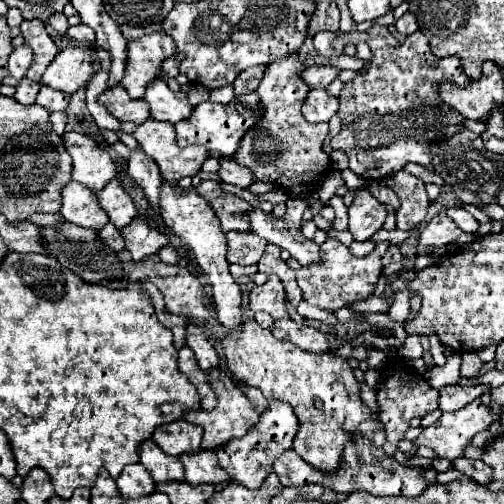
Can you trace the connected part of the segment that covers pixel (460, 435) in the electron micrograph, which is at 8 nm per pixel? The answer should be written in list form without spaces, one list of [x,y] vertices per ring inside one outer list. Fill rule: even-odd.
[[[480,399],[472,401],[460,411],[442,413],[442,417],[422,431],[412,443],[430,447],[438,457],[454,461],[464,455],[464,449],[472,445],[472,437],[480,431],[486,431],[494,421],[500,419],[500,413],[486,407]]]

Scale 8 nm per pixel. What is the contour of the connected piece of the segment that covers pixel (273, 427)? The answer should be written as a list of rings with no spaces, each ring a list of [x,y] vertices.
[[[270,401],[268,409],[262,413],[256,429],[248,431],[242,439],[232,439],[226,447],[218,449],[220,467],[228,471],[228,475],[248,489],[260,489],[264,479],[272,473],[272,465],[280,453],[292,449],[292,441],[298,433],[298,417],[294,415],[292,407],[282,401]]]

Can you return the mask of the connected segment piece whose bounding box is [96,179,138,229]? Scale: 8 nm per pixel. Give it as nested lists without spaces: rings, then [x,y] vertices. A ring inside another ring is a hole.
[[[110,181],[98,195],[98,201],[100,205],[106,209],[110,221],[122,229],[124,225],[130,225],[136,217],[138,217],[138,211],[132,203],[132,197],[122,189],[120,181]]]

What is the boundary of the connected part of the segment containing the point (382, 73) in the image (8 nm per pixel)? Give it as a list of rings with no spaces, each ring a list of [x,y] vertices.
[[[374,25],[370,31],[368,43],[374,59],[366,75],[354,77],[350,83],[344,83],[340,91],[340,109],[338,115],[342,119],[342,131],[332,137],[330,145],[332,149],[340,149],[348,155],[350,159],[350,169],[368,181],[378,181],[384,179],[396,171],[400,171],[406,163],[418,163],[426,169],[432,169],[432,153],[430,145],[434,141],[444,141],[446,137],[456,135],[456,131],[464,131],[464,117],[458,111],[452,111],[450,105],[446,105],[440,95],[438,95],[438,85],[448,81],[460,87],[466,87],[470,79],[464,75],[462,63],[458,57],[446,57],[438,59],[432,57],[428,39],[418,31],[414,35],[408,35],[402,43],[392,37],[392,33],[384,25]]]

